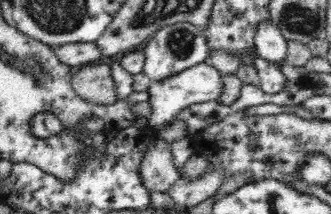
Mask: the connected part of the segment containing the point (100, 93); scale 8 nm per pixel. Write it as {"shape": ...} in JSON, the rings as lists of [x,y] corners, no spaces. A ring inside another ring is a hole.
{"shape":[[[108,60],[73,70],[71,84],[76,94],[92,104],[114,104],[117,92]]]}

